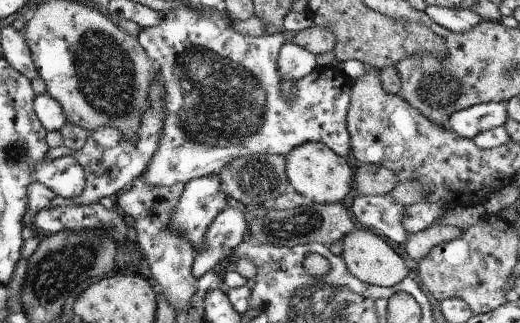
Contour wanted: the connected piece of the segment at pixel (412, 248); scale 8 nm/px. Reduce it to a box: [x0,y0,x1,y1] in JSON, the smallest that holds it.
[405,224,462,264]

